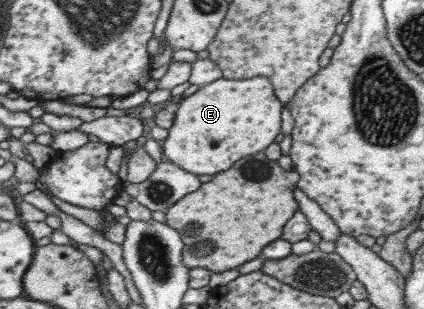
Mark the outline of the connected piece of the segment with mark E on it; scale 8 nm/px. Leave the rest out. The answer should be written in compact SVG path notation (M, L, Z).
M220 77L181 98L167 136L160 143L161 155L164 160L197 176L224 171L240 157L260 153L274 141L280 133L280 107L266 77L244 81Z

